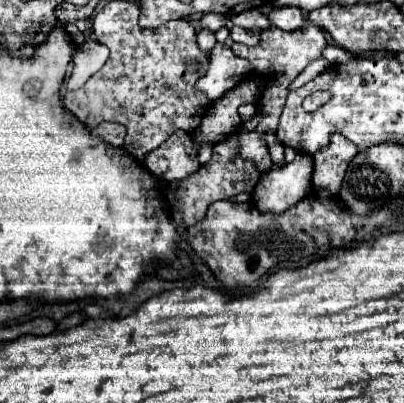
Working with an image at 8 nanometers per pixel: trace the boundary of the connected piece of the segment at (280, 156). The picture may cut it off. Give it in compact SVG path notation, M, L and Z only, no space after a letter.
M266 137L268 145L270 145L270 155L272 155L272 161L276 165L282 165L284 163L284 145L276 139L276 137Z

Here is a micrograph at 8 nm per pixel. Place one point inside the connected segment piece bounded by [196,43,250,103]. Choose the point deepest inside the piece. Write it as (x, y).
(226, 70)

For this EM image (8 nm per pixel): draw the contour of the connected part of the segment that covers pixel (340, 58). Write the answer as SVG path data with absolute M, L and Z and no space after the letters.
M328 45L324 49L324 57L330 61L330 63L348 63L352 61L356 55L352 55L350 51L342 49L342 47L336 47L336 45Z

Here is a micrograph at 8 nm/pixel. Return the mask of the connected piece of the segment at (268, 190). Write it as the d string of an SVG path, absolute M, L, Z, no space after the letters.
M298 153L292 163L266 171L252 191L252 199L262 213L284 213L300 203L310 191L312 157Z

